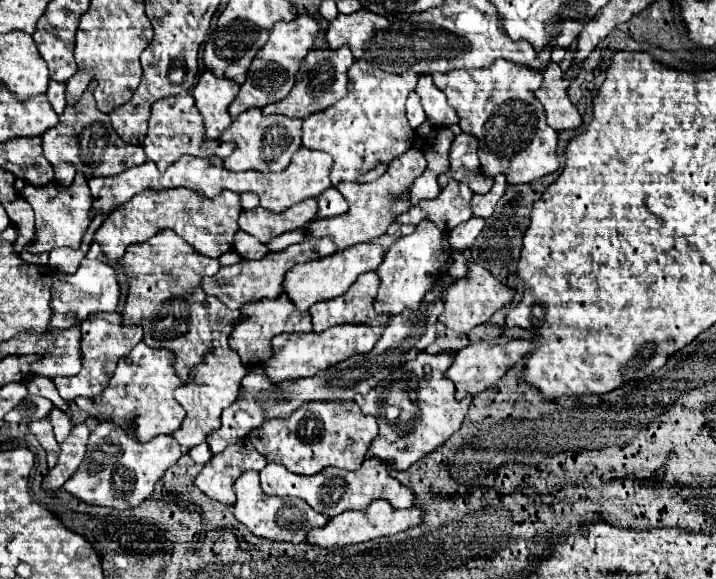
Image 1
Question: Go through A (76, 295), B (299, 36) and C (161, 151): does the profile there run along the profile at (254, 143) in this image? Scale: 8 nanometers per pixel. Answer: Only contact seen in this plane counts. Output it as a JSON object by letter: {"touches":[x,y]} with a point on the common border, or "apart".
{"A":"apart","B":{"touches":[247,110]},"C":{"touches":[228,142]}}

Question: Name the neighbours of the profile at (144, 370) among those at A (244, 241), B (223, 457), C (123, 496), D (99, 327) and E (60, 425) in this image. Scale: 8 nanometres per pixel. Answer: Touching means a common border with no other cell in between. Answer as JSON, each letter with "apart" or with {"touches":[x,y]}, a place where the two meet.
{"A":"apart","B":"apart","C":{"touches":[131,434]},"D":{"touches":[108,380]},"E":{"touches":[70,418]}}

